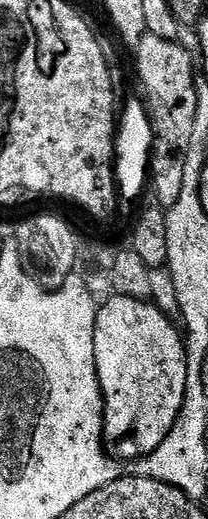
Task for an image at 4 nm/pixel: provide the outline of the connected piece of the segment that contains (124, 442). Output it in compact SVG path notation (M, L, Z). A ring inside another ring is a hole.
M114 294L112 298L107 300L106 303L102 302L98 306L97 320L94 327L94 355L97 362L98 380L101 383L101 391L105 401L104 438L109 441L113 439L113 450L111 447L111 451L118 460L134 459L134 461L140 461L148 457L155 449L159 449L159 445L163 445L167 433L175 425L177 414L180 413L181 406L185 400L190 352L187 350L186 340L183 338L179 327L179 332L177 332L176 325L155 304L151 303L152 301L146 301L144 298L137 298L135 296L118 294Z

